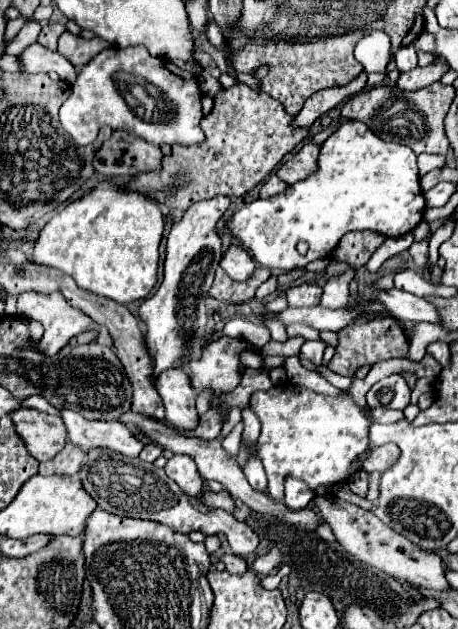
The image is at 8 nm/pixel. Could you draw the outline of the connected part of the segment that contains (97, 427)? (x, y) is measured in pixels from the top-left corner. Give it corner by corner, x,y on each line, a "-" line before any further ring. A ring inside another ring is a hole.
63,410
63,422
67,426
67,438
75,442
75,446
79,446
83,452
101,446
135,458
145,446
123,422
85,420
81,414
75,414
71,410

